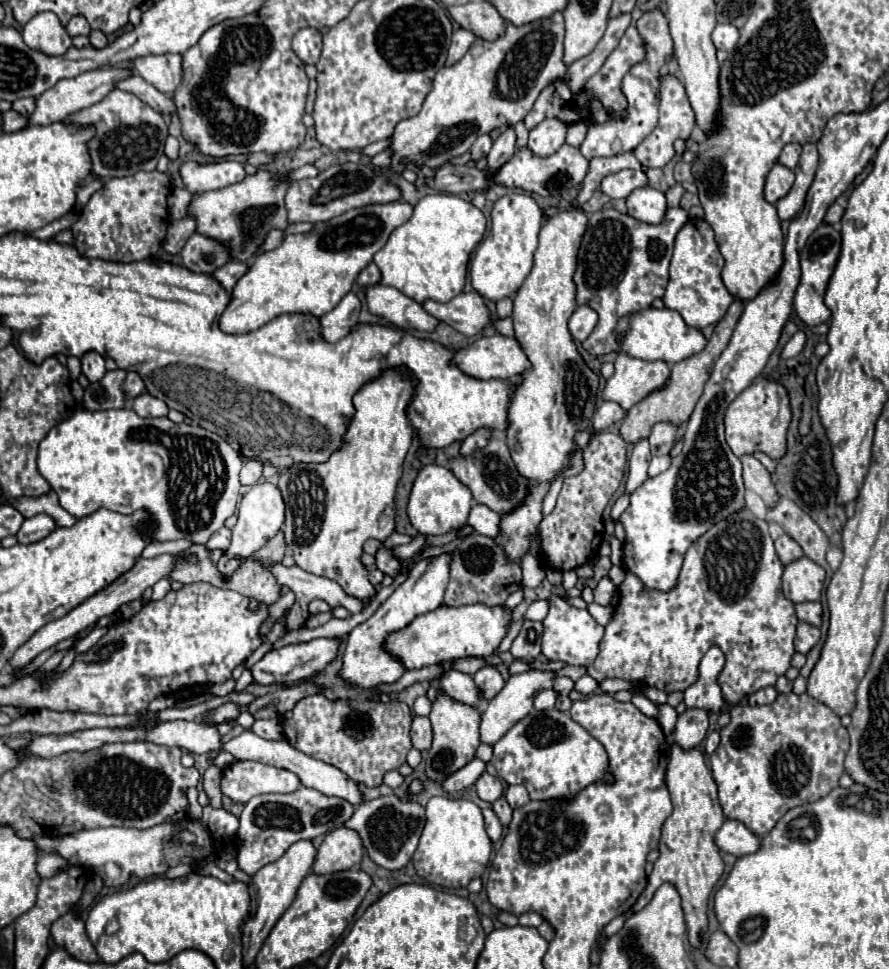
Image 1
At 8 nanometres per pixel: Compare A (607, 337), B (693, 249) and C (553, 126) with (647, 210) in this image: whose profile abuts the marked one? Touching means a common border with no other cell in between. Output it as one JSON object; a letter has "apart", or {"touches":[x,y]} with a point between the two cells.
{"A":{"touches":[647,222]},"B":"apart","C":"apart"}

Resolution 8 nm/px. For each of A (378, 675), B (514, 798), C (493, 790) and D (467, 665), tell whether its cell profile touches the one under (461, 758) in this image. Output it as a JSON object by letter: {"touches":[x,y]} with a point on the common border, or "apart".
{"A":"apart","B":"apart","C":"apart","D":"apart"}

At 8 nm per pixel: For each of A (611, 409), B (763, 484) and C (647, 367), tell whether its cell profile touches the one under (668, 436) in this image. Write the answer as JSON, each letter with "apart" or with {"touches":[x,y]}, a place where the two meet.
{"A":"apart","B":"apart","C":"apart"}

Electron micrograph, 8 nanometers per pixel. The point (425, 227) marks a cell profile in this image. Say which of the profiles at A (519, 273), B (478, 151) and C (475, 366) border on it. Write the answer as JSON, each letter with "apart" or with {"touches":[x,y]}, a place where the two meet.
{"A":{"touches":[474,251]},"B":"apart","C":"apart"}

